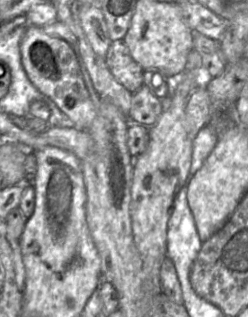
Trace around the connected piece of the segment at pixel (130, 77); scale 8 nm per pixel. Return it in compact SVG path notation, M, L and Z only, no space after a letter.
M112 41L105 56L107 67L115 79L130 93L144 86L144 70L132 58L123 41Z

